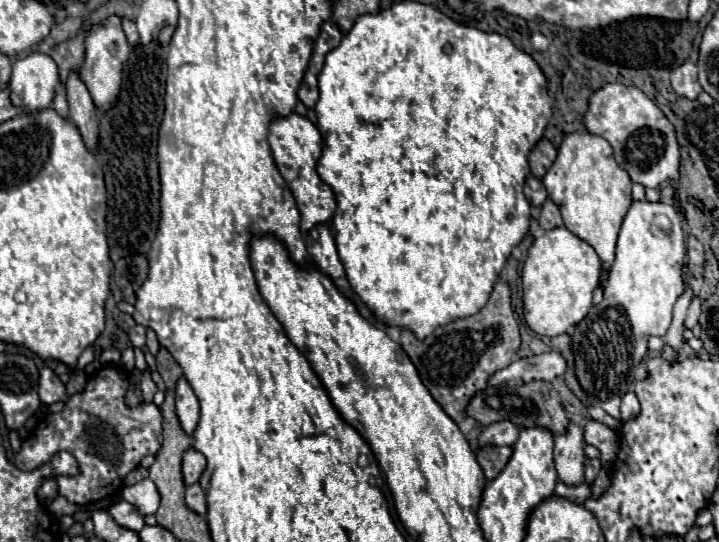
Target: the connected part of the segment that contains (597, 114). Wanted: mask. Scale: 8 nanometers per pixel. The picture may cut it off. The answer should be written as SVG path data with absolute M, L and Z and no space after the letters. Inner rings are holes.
M604 85L590 97L590 109L584 119L590 133L602 135L612 145L618 165L628 171L632 181L642 183L644 187L658 187L666 179L678 179L680 151L674 127L640 89Z

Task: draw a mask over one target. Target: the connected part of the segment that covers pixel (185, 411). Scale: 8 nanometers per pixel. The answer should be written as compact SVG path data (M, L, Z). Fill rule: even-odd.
M180 379L176 383L176 413L180 417L182 429L192 437L200 421L200 405L186 379Z

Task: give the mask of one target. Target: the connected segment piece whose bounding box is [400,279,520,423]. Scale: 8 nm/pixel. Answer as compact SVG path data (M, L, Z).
M498 279L488 303L478 313L446 323L426 339L418 339L412 331L402 329L402 349L418 369L424 387L456 423L466 417L462 415L462 407L466 407L470 397L476 391L482 391L496 371L508 367L516 359L520 349L520 329L518 321L514 319L510 295L510 285Z

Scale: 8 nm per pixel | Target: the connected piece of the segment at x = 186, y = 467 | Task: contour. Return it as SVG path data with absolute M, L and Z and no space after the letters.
M190 447L182 459L182 473L184 473L184 483L192 485L196 481L200 481L202 473L206 469L206 457L196 451L194 447Z

